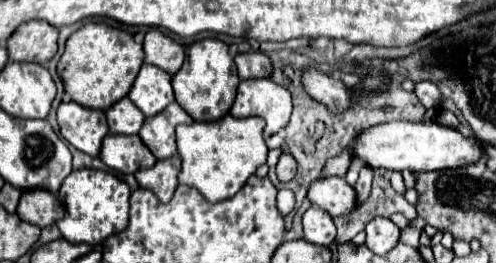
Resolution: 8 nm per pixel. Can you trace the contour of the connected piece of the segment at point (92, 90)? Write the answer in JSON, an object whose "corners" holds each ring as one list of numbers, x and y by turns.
{"corners":[[85,24,73,32,65,44,65,52,57,64,57,74,65,86,65,92,87,108,107,110,117,100,129,94,133,80,143,64,143,48,135,38,119,28,107,24]]}

